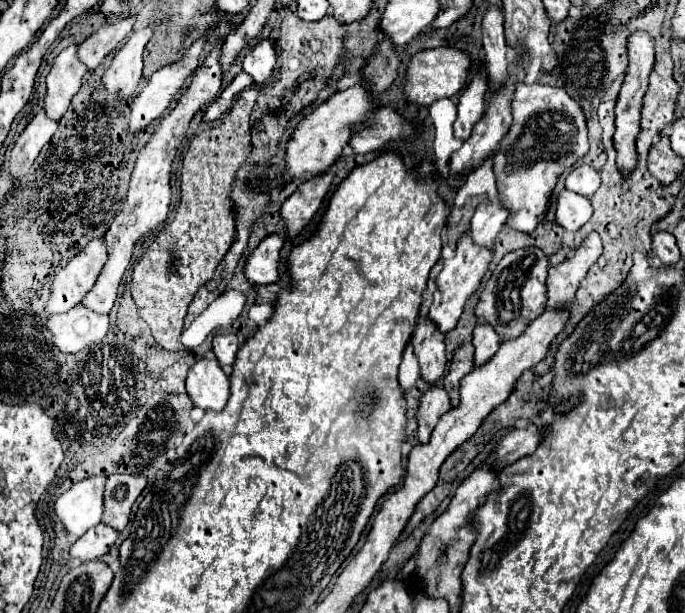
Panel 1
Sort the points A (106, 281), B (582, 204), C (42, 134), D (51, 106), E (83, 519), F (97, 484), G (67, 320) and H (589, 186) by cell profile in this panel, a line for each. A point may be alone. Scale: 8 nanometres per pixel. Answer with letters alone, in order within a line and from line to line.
A
B
C
D
E F
G
H

